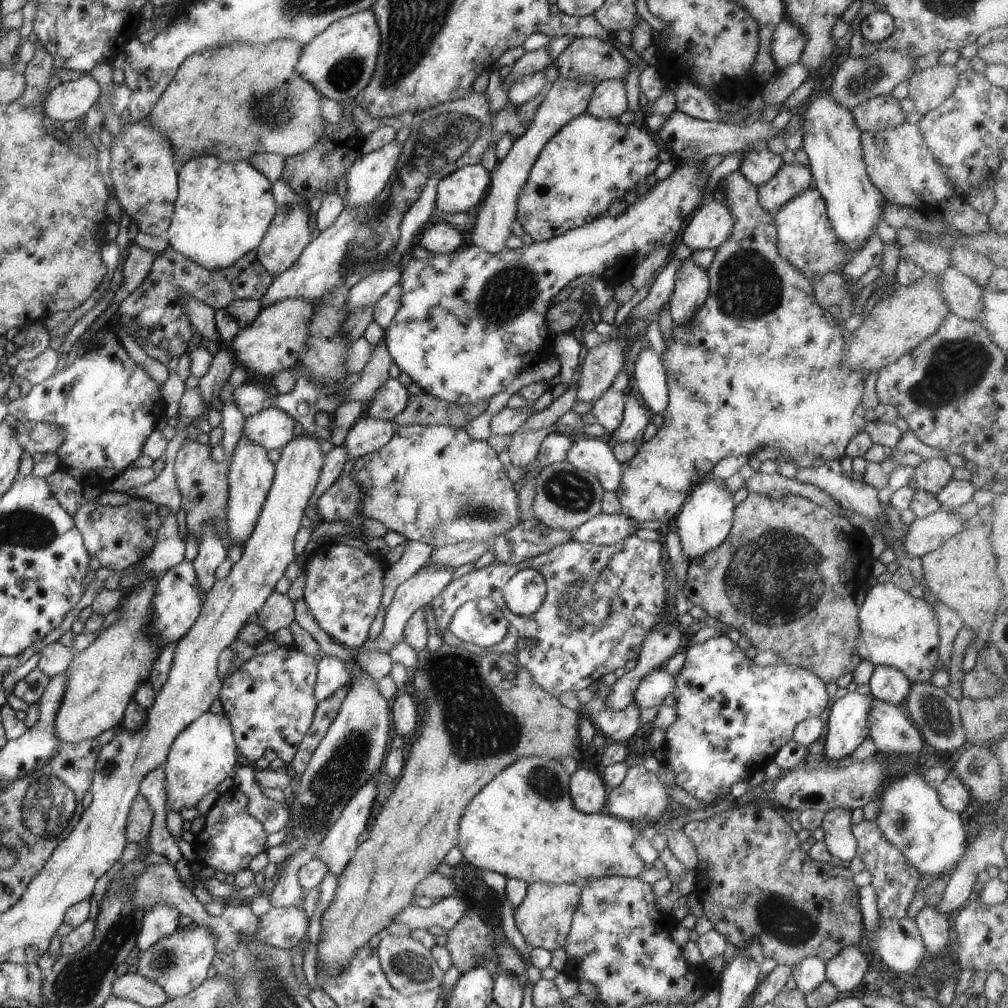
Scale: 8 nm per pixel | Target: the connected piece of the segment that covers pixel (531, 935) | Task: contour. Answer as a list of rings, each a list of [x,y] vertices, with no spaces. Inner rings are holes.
[[[536,881],[527,883],[524,900],[515,908],[514,920],[530,948],[546,948],[550,952],[562,949],[566,944],[574,911],[580,902],[581,887],[578,884],[552,884]]]

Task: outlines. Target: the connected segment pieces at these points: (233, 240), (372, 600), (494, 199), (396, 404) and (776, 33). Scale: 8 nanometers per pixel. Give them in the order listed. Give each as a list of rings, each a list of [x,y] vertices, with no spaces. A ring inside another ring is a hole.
[[[197,155],[195,159],[178,166],[178,169],[176,220],[171,220],[172,232],[168,232],[167,241],[169,246],[211,271],[231,267],[247,252],[256,250],[279,206],[272,196],[270,180],[248,161],[228,163],[210,155]]]
[[[331,543],[325,546],[325,552],[312,556],[304,562],[305,587],[303,601],[320,625],[320,628],[329,634],[336,642],[351,649],[360,649],[368,639],[368,630],[374,622],[380,600],[383,595],[386,564],[378,560],[374,555],[362,550],[344,545],[342,543]]]
[[[560,76],[554,82],[533,116],[528,130],[513,142],[508,154],[498,161],[496,168],[490,173],[488,192],[473,211],[472,244],[482,247],[489,253],[497,253],[507,248],[506,240],[512,234],[512,224],[517,220],[518,195],[526,184],[534,161],[544,145],[565,124],[585,112],[594,86],[596,85],[579,83]]]
[[[388,379],[377,391],[375,397],[365,405],[369,417],[392,421],[404,410],[410,396],[407,387],[397,379]]]
[[[788,20],[782,21],[774,30],[771,39],[771,54],[776,70],[798,63],[805,45],[801,30]]]

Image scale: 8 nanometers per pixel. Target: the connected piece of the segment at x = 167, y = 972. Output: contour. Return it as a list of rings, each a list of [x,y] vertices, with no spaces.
[[[198,926],[194,930],[178,928],[175,933],[139,952],[137,973],[159,984],[170,999],[183,997],[208,979],[208,970],[217,951],[216,941],[217,936],[208,927]]]

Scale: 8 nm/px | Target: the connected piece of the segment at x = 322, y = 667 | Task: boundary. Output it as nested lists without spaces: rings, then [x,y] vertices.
[[[324,655],[317,664],[317,681],[315,693],[317,701],[323,701],[332,696],[337,688],[348,686],[352,679],[351,670],[337,656]]]

